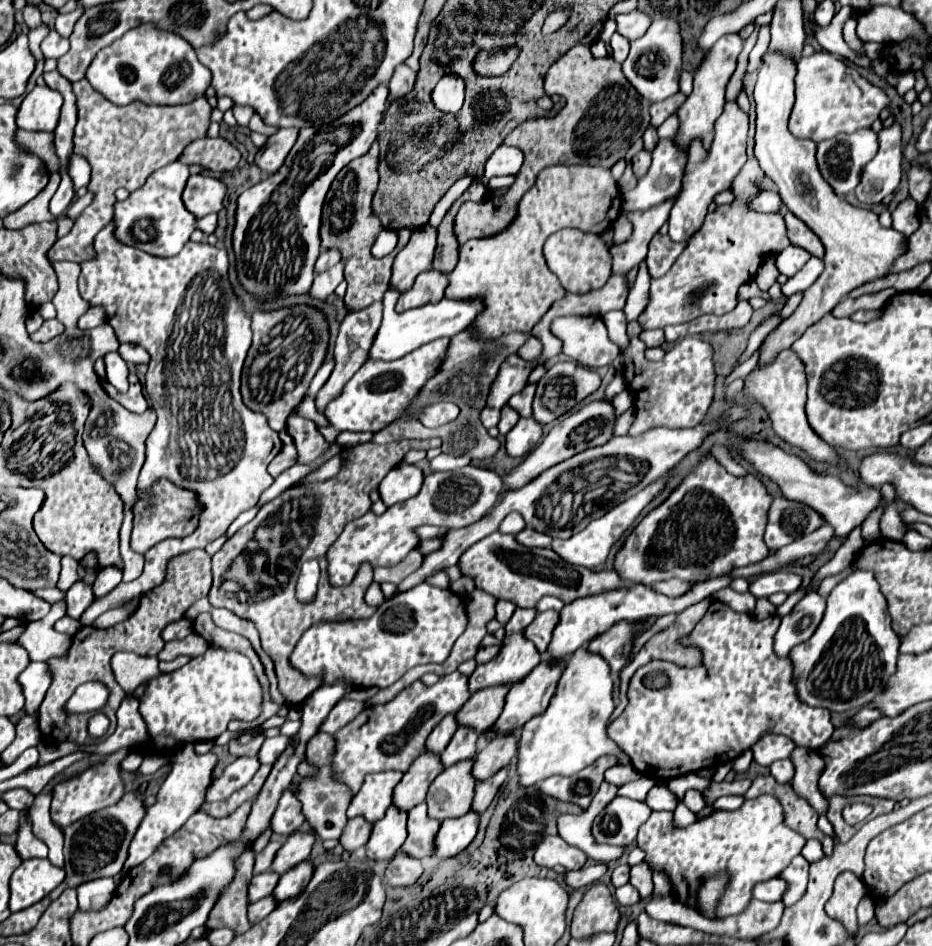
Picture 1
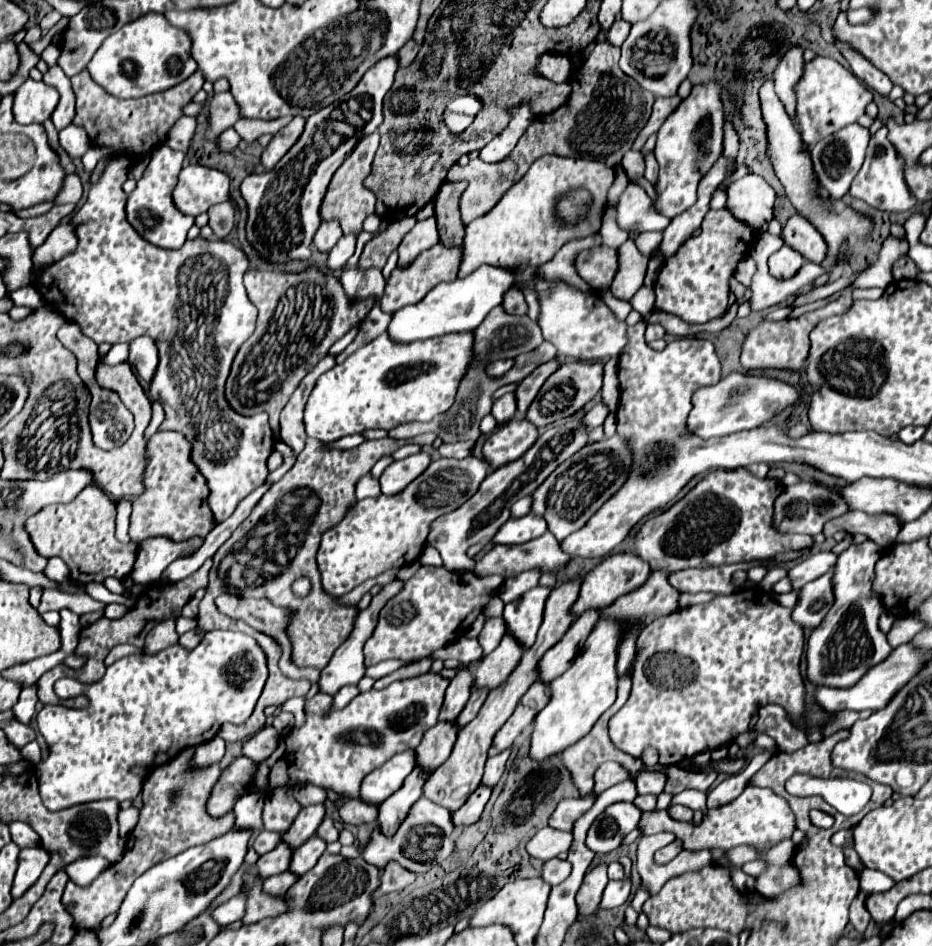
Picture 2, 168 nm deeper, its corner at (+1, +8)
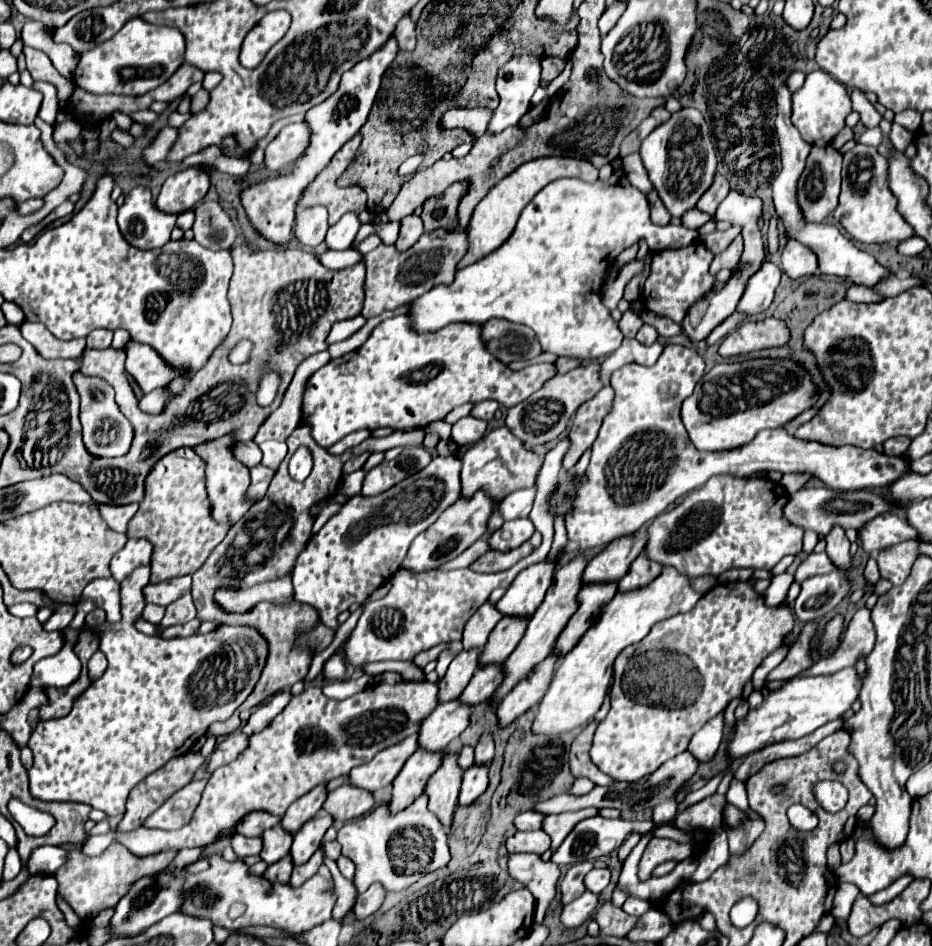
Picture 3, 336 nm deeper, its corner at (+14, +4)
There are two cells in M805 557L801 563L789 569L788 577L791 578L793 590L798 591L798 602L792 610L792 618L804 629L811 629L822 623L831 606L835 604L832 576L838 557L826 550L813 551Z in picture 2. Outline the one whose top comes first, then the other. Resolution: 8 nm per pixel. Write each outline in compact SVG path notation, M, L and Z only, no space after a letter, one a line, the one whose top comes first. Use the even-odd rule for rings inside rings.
M832 551L811 552L805 556L806 558L792 569L789 569L788 577L791 578L793 590L798 591L805 584L810 583L824 573L833 572L835 564L837 564L837 555Z
M833 572L824 573L799 590L798 602L792 610L792 618L804 629L820 625L831 606L835 604L832 576Z

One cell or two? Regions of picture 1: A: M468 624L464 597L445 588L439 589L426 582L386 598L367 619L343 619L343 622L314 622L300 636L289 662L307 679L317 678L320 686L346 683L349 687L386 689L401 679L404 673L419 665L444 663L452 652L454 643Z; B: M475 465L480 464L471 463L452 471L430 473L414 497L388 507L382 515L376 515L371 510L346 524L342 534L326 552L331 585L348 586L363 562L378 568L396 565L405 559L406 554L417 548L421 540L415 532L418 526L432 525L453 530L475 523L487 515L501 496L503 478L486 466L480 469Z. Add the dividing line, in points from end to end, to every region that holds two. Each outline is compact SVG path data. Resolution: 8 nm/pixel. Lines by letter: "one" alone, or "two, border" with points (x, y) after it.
A: one
B: one

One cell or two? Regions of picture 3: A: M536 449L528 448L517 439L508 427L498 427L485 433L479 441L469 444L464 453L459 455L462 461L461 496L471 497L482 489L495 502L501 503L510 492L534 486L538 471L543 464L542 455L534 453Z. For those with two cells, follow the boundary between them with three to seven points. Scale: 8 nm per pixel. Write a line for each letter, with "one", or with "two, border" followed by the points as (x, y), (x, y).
A: one

